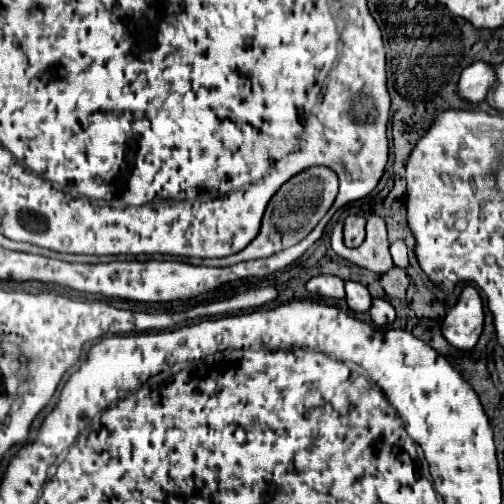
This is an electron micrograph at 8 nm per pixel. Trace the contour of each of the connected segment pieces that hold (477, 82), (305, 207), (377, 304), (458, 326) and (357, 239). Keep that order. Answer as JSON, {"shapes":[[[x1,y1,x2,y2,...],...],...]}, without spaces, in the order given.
{"shapes":[[[477,61,463,69,461,79,459,79,459,95,469,101,469,103,481,103,487,97,487,91,497,83,497,73,495,65]],[[309,167,309,169,301,171,299,175,291,177,269,201,267,211,263,215,259,235,243,251,239,251,231,257,225,257,225,259,217,259,217,267,227,267,227,265,235,265,241,261,251,261,251,259,261,259,261,257,271,257,287,247,297,245,325,217,325,213,333,205,335,197,337,197,335,171,331,171,327,167]],[[375,299,369,309,369,315,377,327,387,327,395,321,395,309,385,299]],[[465,287,457,305,449,309,443,320,443,337,461,351,471,351,483,329,481,297,473,287]],[[349,215,345,221,345,245,359,247,365,241,365,217]]]}

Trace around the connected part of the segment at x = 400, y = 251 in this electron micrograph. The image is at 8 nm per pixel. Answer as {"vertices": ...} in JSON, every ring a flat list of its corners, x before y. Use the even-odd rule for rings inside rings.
{"vertices":[[395,241,391,245,391,257,393,257,393,265,399,269,405,269,409,265,407,261,407,247,403,241]]}

